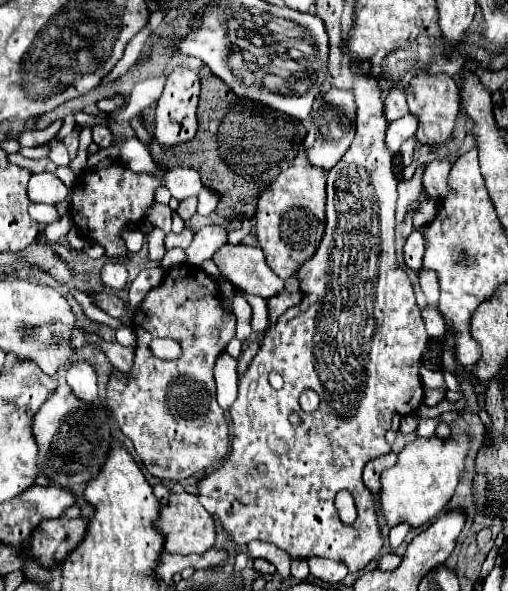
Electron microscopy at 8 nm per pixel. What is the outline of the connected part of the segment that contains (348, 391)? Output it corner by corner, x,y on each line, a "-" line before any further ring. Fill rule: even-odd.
349,65
353,75
355,75
355,87
353,87
353,97
355,97
355,105
357,105
357,121
355,121
355,139
351,143
351,147
345,151
343,159
329,171
327,175
327,225
325,225
325,233
321,237
321,243
317,247
317,251
313,253
313,257
309,261
305,261
301,265
301,269
297,271
297,277
299,277
299,291
303,295
301,303
287,309
279,321
275,325
271,325
265,333
265,339
255,355
255,359
247,365
245,373
239,375
239,395
235,399
235,403
231,405
229,409
229,419
231,419
231,427
233,427
233,439
231,439
231,451
229,451
229,457
225,461
225,465
221,465
219,469
215,469
213,473
201,477
197,481
197,497
199,497
199,503
215,517
219,519
221,527
225,529
225,533
229,535
229,539
243,547
247,545
249,541
253,539
259,539
259,541
267,541
267,543
273,543
275,547
283,549
289,557
293,559
309,559
309,557
325,557
325,559
333,559
333,561
339,561
339,563
345,563
349,567
351,573
357,573
361,569
365,569
373,559
379,557
379,551
383,547
383,539
381,539
381,531
379,531
379,523
377,523
377,511
375,511
375,503
373,503
373,495
371,491
365,487
361,475
363,475
363,467
365,463
369,463
371,459
379,457
379,455
385,455
391,451
391,447
387,445
385,441
385,433
391,429
391,417
393,413
401,413
401,415
407,415
407,413
413,413
419,409
421,401
423,401
423,385
421,385
421,377
419,377
419,365
421,365
421,355
425,351
425,345
427,345
427,331
425,331
425,323
423,323
423,317
421,317
421,309
417,307
417,301
415,301
415,293
413,293
413,285
411,285
411,279
407,275
407,271
403,271
399,265
397,265
397,259
395,259
395,203
397,203
397,177
395,177
395,171
393,171
393,153
387,149
385,145
385,131
387,131
387,121
385,121
385,115
383,115
383,99
381,99
381,91
377,89
377,81
367,77
365,73
365,65
-
269,371
277,371
285,385
281,391
275,391
271,389
269,381
267,381
267,375
-
303,389
313,389
319,397
321,397
321,403
319,403
319,409
313,411
313,413
305,413
301,407
299,407
299,395
-
291,413
297,413
301,417
301,423
299,425
291,425
289,417
-
257,465
265,465
267,471
265,473
257,473
-
341,489
347,489
353,497
355,497
355,505
357,505
357,521
353,525
343,525
337,517
337,511
335,511
335,505
333,505
333,499
335,499
335,493
341,491

